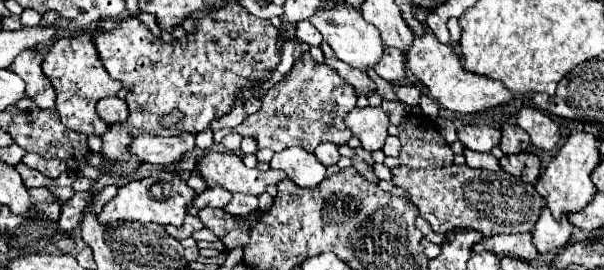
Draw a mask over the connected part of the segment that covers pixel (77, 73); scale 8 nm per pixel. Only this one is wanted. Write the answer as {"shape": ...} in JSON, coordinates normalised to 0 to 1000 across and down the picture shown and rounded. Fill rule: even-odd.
{"shape":[[[164,74],[157,89],[154,111],[147,119],[134,119],[114,141],[98,141],[84,185],[75,200],[71,215],[71,267],[78,274],[78,289],[84,296],[91,341],[94,341],[94,415],[101,452],[127,489],[137,496],[157,496],[157,504],[171,504],[177,489],[180,467],[157,430],[157,385],[167,363],[177,356],[190,356],[204,311],[197,296],[187,296],[177,259],[171,259],[171,237],[164,230],[164,193],[157,185],[157,126],[167,126],[167,111],[187,111],[187,96],[194,96],[194,81],[200,74]]]}

